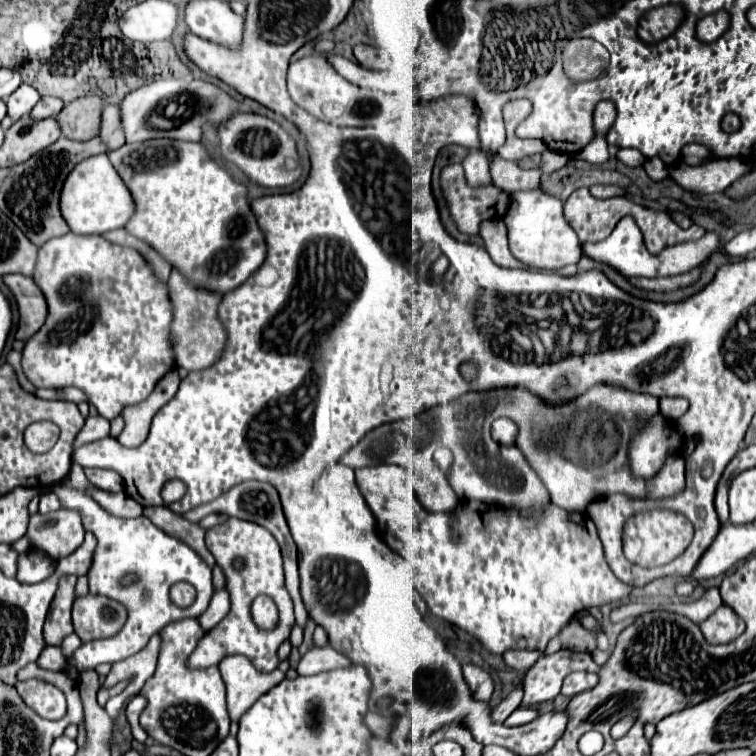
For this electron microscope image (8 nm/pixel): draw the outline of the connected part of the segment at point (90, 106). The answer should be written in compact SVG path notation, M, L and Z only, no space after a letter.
M98 95L82 97L82 99L68 103L58 113L56 121L60 123L60 129L68 139L88 141L100 133L102 109L104 109L102 97Z

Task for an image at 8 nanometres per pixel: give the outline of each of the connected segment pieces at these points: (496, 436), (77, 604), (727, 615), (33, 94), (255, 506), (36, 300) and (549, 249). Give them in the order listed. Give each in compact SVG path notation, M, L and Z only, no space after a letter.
M500 419L492 423L492 439L500 445L514 445L516 431L516 423L510 419Z
M88 593L74 601L72 623L82 641L112 637L126 623L126 609L118 601Z
M720 607L716 609L702 625L700 625L704 637L708 643L728 643L738 637L738 633L744 631L744 621L730 609L730 607Z
M20 85L6 101L8 105L8 115L12 117L12 121L18 121L22 115L28 115L30 109L34 109L34 105L40 101L40 93L32 87L32 85Z
M244 481L236 487L232 487L228 493L220 495L218 501L212 501L212 503L204 503L188 513L184 513L182 517L188 519L190 523L198 523L202 521L206 515L210 513L224 513L224 515L230 515L230 517L236 517L236 519L244 519L244 521L252 521L252 523L258 523L262 527L266 527L274 537L281 548L283 558L283 569L285 576L285 585L288 591L290 591L290 597L293 601L295 621L298 625L306 625L306 619L308 619L308 613L306 613L306 607L302 603L302 597L300 594L300 579L298 572L298 550L296 544L291 536L288 523L284 519L284 511L282 511L282 505L280 505L280 495L278 491L270 485L270 483L262 483L262 481Z
M6 275L4 283L10 287L18 301L20 309L20 325L16 331L16 339L28 341L46 321L48 305L44 293L38 289L32 277L26 275Z
M542 189L510 193L510 207L504 215L508 227L508 243L512 255L528 267L536 269L560 269L570 263L578 263L582 245L568 225L562 213L562 201L544 193Z

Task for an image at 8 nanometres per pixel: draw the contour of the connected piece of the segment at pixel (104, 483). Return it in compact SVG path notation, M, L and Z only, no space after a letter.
M84 469L84 471L86 471L86 477L92 485L96 485L104 491L110 491L110 493L124 491L122 477L118 477L118 473L110 471L110 469Z

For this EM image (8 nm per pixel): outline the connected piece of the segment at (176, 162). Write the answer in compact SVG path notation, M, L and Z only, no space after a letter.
M150 139L142 143L126 143L108 153L112 165L120 173L136 201L136 213L126 223L126 229L152 245L172 267L180 269L192 283L218 289L226 293L242 285L266 259L266 239L258 221L250 209L250 193L244 183L232 179L224 167L220 167L202 143L188 143L176 139Z

